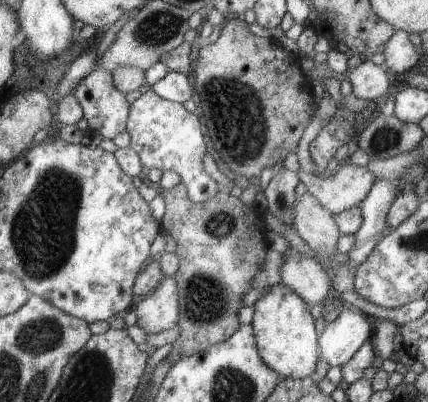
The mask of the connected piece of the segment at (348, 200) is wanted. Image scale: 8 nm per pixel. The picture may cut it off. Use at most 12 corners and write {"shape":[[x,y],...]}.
{"shape":[[350,163],[315,179],[311,193],[335,215],[363,201],[374,182]]}

